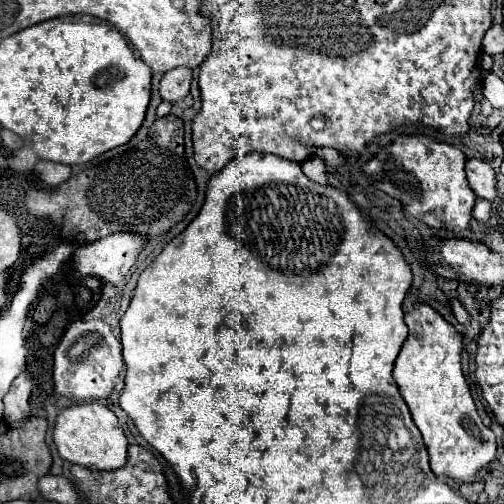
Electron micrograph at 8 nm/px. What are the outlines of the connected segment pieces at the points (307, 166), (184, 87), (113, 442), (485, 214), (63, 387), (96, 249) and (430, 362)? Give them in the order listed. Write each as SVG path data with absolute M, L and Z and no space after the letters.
M307 159L307 161L303 163L303 171L305 171L305 175L307 175L309 179L313 179L313 181L317 181L317 183L321 183L321 185L327 185L321 169L323 169L323 165L313 165L313 159Z
M177 67L177 69L167 71L163 75L161 87L159 87L159 93L161 93L163 101L173 101L175 103L175 101L183 99L189 93L191 75L193 75L193 71L185 69L185 67Z
M97 401L69 405L61 409L55 421L53 441L63 459L71 463L79 463L89 469L111 471L111 469L119 469L127 461L127 439L123 435L123 429L119 427L119 421L111 409L107 409Z
M477 197L475 199L475 207L473 207L473 217L477 221L481 221L481 223L489 221L489 217L491 217L491 203L485 201L485 199L481 199L481 197Z
M101 319L75 321L67 327L65 335L61 337L55 349L55 363L53 363L55 391L75 401L105 399L113 391L123 365L125 363L121 357L121 343L107 323L103 323Z
M111 233L75 251L75 269L81 275L97 275L113 285L123 283L127 271L135 265L147 239L139 233Z
M415 303L411 311L405 311L405 323L409 335L393 369L399 393L425 439L433 473L437 477L469 481L495 459L497 445L495 433L483 425L475 409L467 379L461 371L463 337L425 303Z

